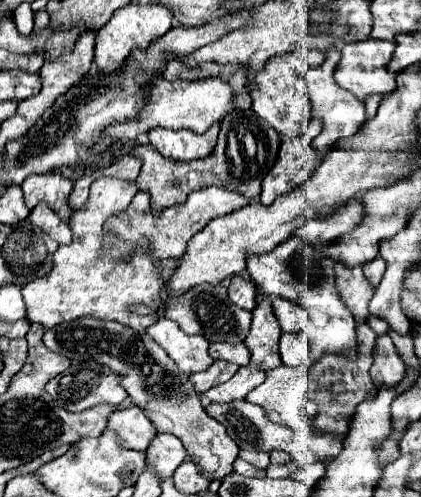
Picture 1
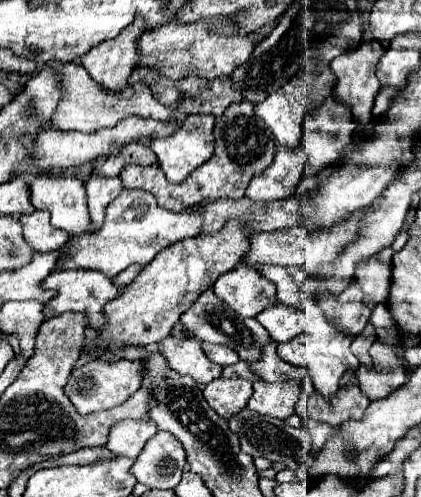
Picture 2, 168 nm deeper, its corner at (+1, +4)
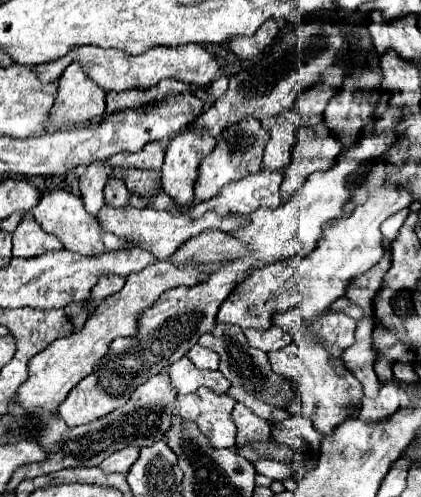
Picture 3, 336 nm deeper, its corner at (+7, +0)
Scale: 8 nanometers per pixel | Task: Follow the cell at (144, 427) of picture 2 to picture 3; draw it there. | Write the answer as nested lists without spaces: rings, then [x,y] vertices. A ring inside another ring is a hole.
[[[124,448],[124,450],[118,450],[116,454],[108,456],[100,464],[100,470],[104,470],[106,474],[112,474],[112,472],[128,474],[128,470],[136,462],[136,458],[138,458],[138,448]]]

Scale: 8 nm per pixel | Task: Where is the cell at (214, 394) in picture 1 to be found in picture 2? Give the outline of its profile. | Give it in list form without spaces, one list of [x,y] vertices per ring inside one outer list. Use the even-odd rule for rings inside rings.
[[[216,378],[204,386],[204,400],[222,416],[230,418],[230,414],[242,410],[252,394],[252,382],[244,378]]]

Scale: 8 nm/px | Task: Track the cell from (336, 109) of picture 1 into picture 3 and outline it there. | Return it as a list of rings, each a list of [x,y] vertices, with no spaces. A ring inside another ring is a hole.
[[[324,124],[298,130],[298,142],[292,150],[292,162],[286,168],[280,192],[282,198],[292,198],[312,172],[326,172],[334,166],[342,144],[326,130]]]

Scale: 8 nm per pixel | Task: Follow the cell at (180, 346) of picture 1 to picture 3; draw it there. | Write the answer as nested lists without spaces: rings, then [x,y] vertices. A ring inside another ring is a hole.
[[[186,356],[174,362],[168,374],[172,378],[172,386],[178,388],[178,394],[192,394],[200,386],[206,386],[216,394],[226,394],[230,388],[230,382],[218,370],[198,370]]]

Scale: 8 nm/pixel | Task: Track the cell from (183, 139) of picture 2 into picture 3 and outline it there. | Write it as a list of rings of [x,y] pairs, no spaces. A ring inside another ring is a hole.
[[[194,130],[180,132],[166,150],[162,164],[162,188],[180,206],[194,202],[194,182],[198,178],[198,166],[208,152],[216,146],[216,140],[208,134],[200,136]]]

